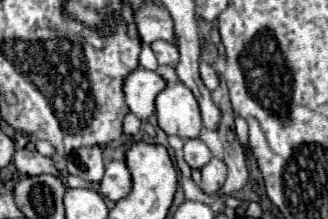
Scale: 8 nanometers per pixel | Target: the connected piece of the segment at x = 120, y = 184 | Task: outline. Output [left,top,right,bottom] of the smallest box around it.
[101,161,131,201]

